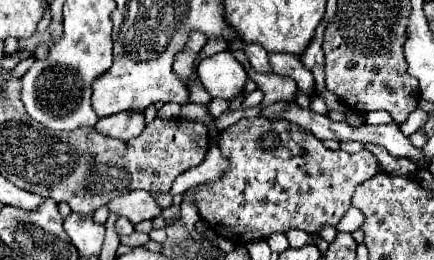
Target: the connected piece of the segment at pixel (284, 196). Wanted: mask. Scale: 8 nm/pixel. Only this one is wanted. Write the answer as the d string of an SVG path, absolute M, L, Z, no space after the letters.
M263 116L243 118L223 130L219 150L227 156L229 170L219 180L193 186L183 198L193 198L207 226L237 244L267 240L273 232L285 234L289 228L319 234L325 226L337 226L351 206L355 188L373 178L379 166L367 150L355 154L327 150L321 140L297 124L271 122Z

